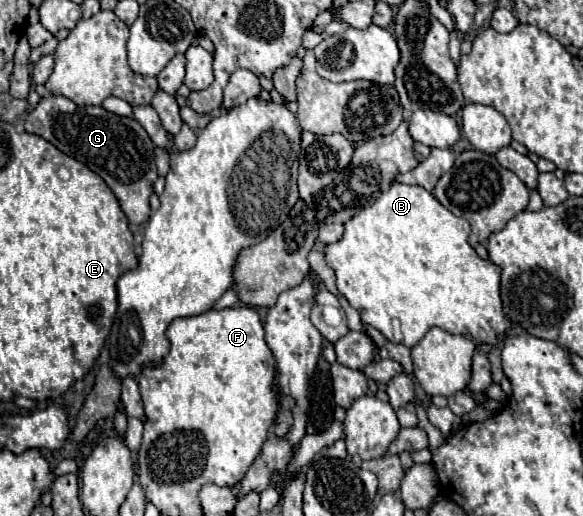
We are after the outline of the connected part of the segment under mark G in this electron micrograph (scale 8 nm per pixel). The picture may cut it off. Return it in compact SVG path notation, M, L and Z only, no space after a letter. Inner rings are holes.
M64 96L42 98L40 104L26 118L26 132L42 136L60 152L80 160L96 172L120 202L132 226L144 224L150 216L148 198L156 176L154 144L146 130L134 118L120 118L100 106L78 106Z

